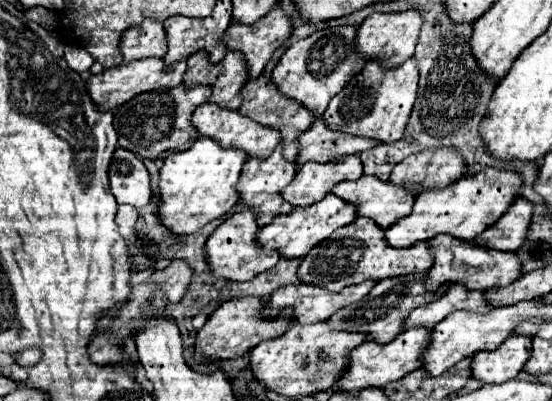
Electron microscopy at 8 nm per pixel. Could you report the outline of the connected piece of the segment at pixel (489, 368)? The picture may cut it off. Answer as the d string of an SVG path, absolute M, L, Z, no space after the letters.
M511 334L499 348L473 356L473 378L483 384L501 384L515 378L531 356L531 336Z

